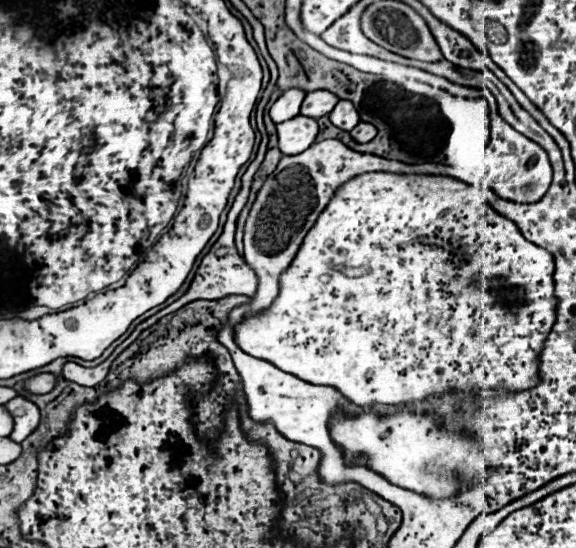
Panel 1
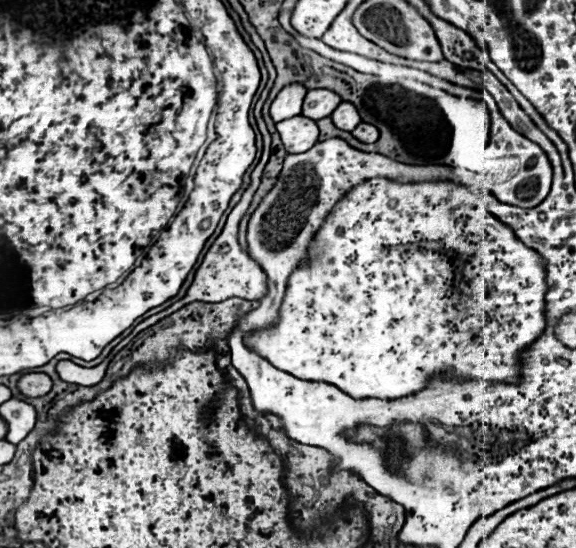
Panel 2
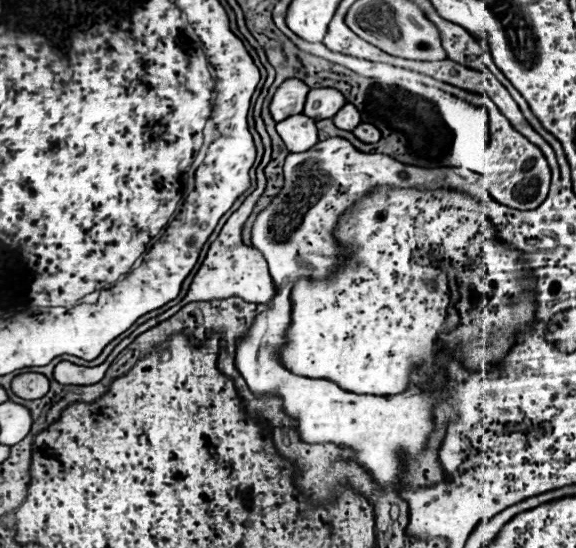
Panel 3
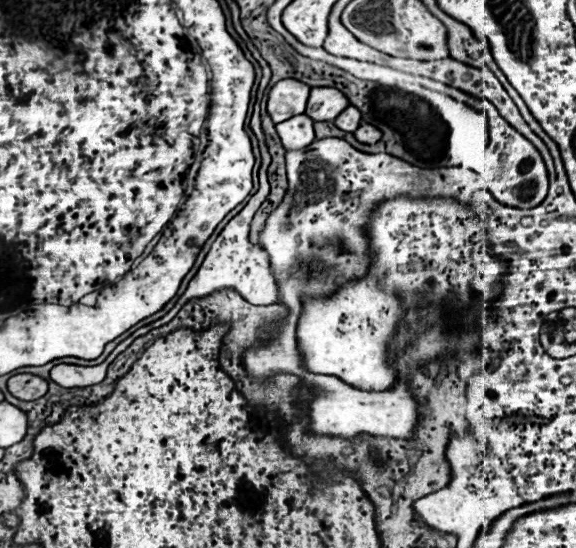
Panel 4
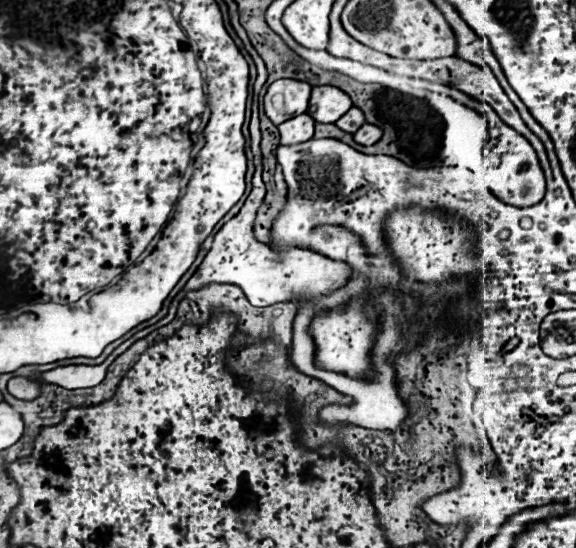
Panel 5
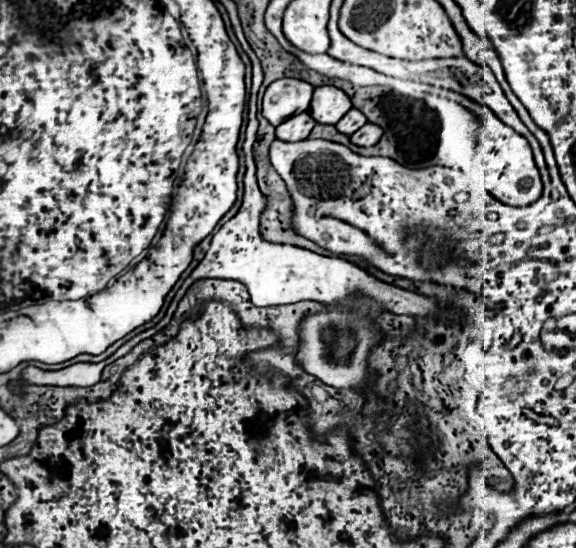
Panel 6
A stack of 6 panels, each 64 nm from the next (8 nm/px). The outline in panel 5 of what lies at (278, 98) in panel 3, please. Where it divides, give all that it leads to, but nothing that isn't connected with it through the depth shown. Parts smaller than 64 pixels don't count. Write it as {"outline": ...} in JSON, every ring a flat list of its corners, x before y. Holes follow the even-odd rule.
{"outline":[[276,80,274,84,268,86,268,92,264,96,264,112,266,116,278,126,284,120,290,120,298,114,304,114,308,108,308,100,310,100,310,84,302,84,300,80]]}

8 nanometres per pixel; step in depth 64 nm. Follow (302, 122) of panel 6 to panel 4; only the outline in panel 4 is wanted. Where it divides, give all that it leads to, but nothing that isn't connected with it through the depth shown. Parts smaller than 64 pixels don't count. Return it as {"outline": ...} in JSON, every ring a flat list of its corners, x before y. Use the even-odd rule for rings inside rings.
{"outline":[[306,114,302,116,292,116,290,120,282,122,276,126,282,144,286,150,302,150,306,146,310,146,316,136,314,136,314,120,310,120]]}

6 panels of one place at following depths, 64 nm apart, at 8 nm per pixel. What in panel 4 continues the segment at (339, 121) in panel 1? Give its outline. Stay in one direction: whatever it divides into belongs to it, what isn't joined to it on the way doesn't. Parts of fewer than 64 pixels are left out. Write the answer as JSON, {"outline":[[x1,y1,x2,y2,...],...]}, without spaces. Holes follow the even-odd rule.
{"outline":[[350,106,350,108,346,108,346,112,342,112,342,116,338,116,338,120,334,120,334,124,338,128,342,128,344,132,354,132,360,126,360,120,362,120,362,116,360,116,358,108]]}

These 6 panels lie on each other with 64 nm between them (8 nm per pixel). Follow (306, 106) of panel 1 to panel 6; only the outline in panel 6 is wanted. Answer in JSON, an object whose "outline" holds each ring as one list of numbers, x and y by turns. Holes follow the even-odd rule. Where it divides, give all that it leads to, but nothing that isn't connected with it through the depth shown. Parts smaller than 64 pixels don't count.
{"outline":[[314,88,310,116,318,124,336,124,352,108,350,98,338,88]]}

